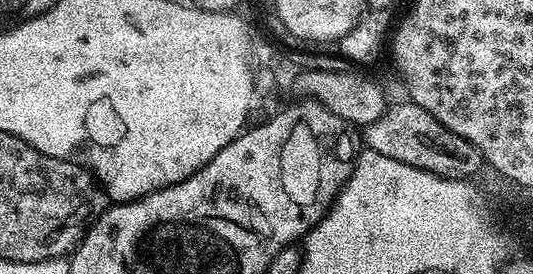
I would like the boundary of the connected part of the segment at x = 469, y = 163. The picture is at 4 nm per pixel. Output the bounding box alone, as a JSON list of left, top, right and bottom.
[364,101,486,180]

